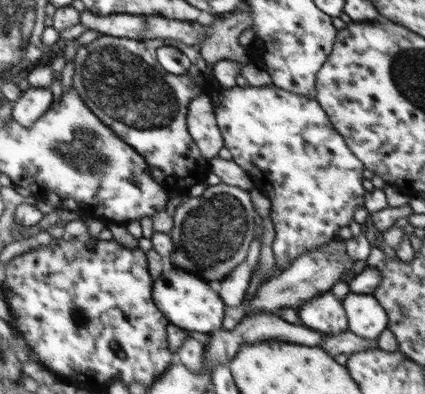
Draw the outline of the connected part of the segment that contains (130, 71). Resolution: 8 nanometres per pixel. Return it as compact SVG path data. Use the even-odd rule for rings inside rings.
M99 35L95 41L81 45L74 57L75 74L72 86L79 92L83 104L105 124L111 128L123 142L135 148L149 164L150 172L165 191L184 194L195 184L206 183L207 175L211 172L210 161L201 154L201 149L195 144L189 134L186 116L189 103L195 95L211 92L213 82L211 74L198 46L189 46L181 41L169 40L190 58L191 68L186 74L169 74L157 62L157 48L163 44L161 38L157 40L129 40L116 36Z

